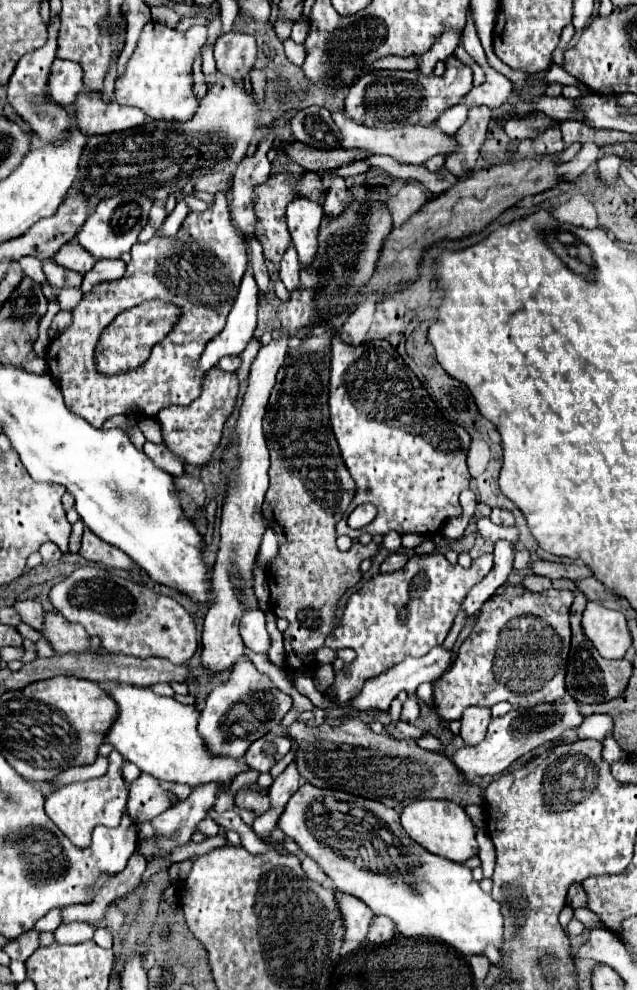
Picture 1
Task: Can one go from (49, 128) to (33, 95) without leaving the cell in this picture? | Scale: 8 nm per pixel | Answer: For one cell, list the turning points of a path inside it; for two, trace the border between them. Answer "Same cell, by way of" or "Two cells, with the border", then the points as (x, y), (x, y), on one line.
Same cell, by way of (43, 112)

